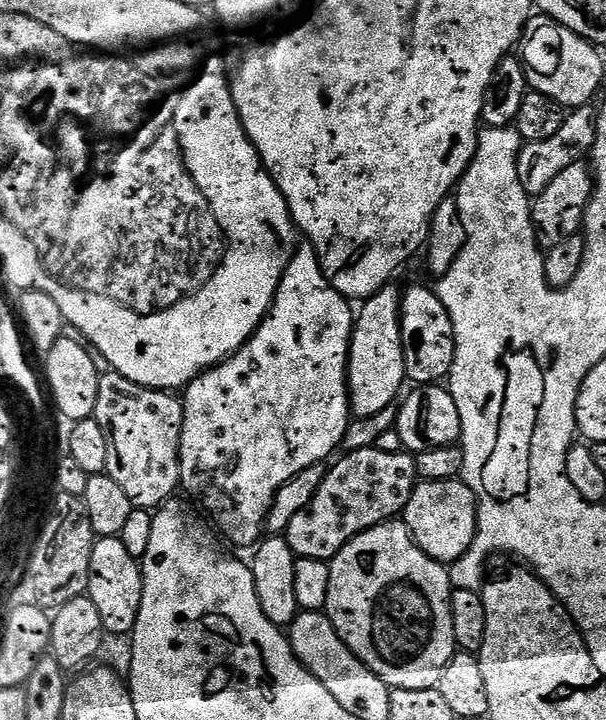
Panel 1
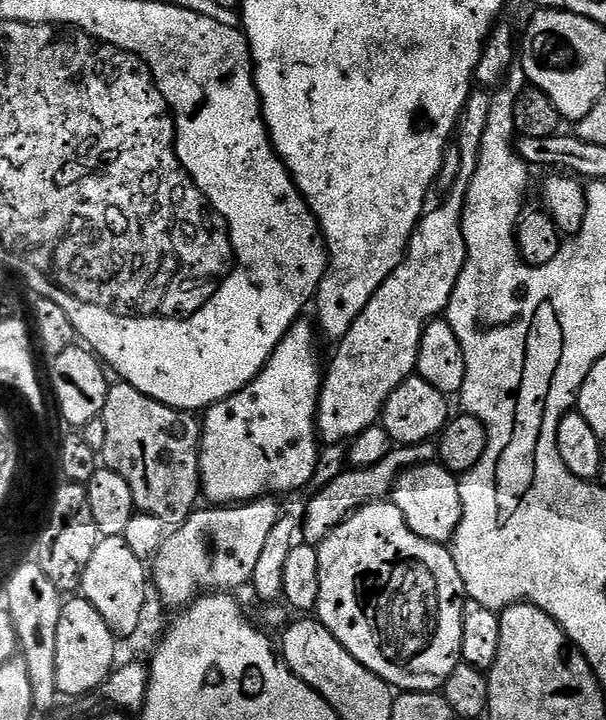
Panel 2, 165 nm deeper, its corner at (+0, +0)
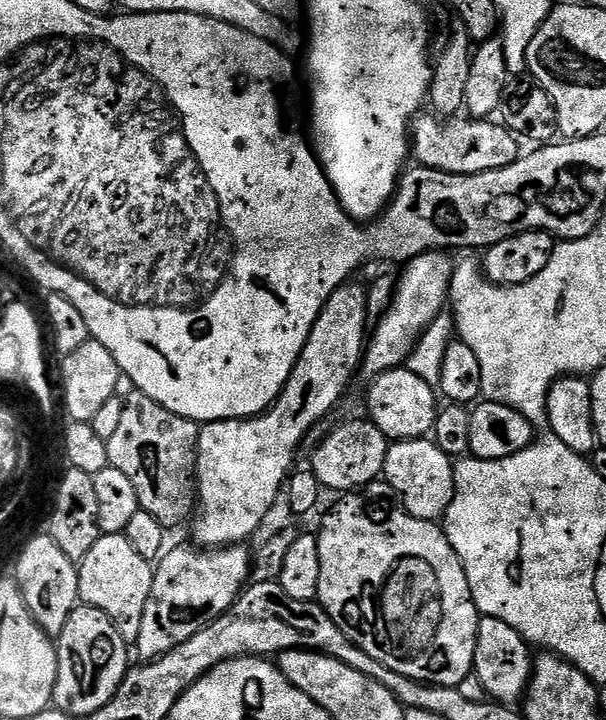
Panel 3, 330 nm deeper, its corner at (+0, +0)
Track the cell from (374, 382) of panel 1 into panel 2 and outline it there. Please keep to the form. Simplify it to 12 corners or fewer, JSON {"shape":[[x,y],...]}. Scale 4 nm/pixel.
{"shape":[[465,191],[421,217],[339,341],[325,445],[373,427],[415,373],[467,258]]}

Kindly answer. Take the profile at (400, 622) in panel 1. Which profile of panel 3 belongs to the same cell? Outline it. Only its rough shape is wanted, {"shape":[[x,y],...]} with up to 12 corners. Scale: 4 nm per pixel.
{"shape":[[348,494],[316,600],[423,684],[473,675],[480,611],[439,523]]}

